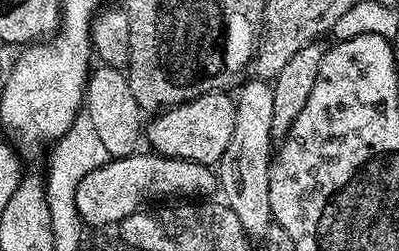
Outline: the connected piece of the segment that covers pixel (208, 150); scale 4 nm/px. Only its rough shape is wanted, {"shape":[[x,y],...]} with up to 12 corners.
{"shape":[[211,91],[158,112],[152,152],[208,165],[229,149],[235,99]]}

